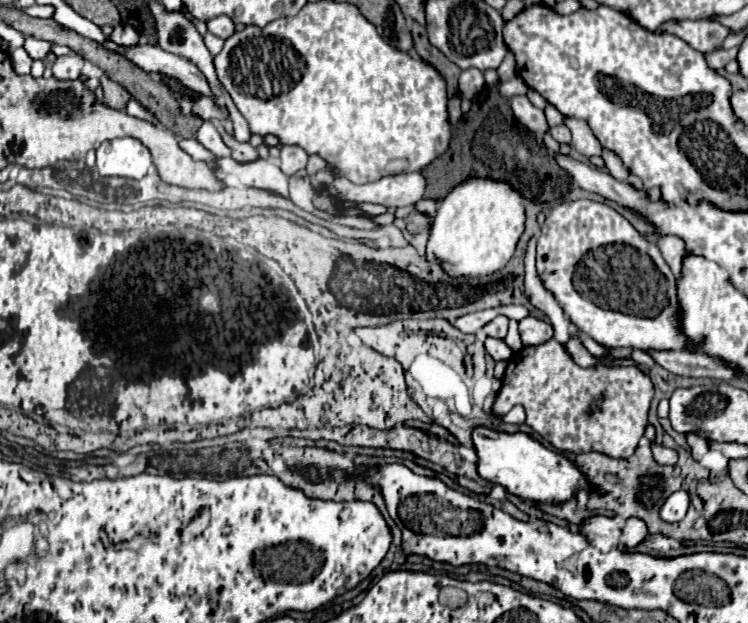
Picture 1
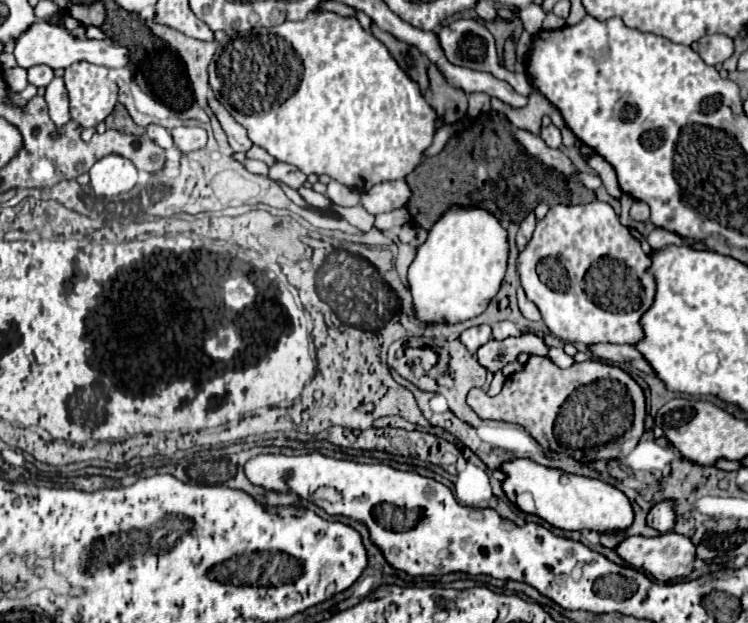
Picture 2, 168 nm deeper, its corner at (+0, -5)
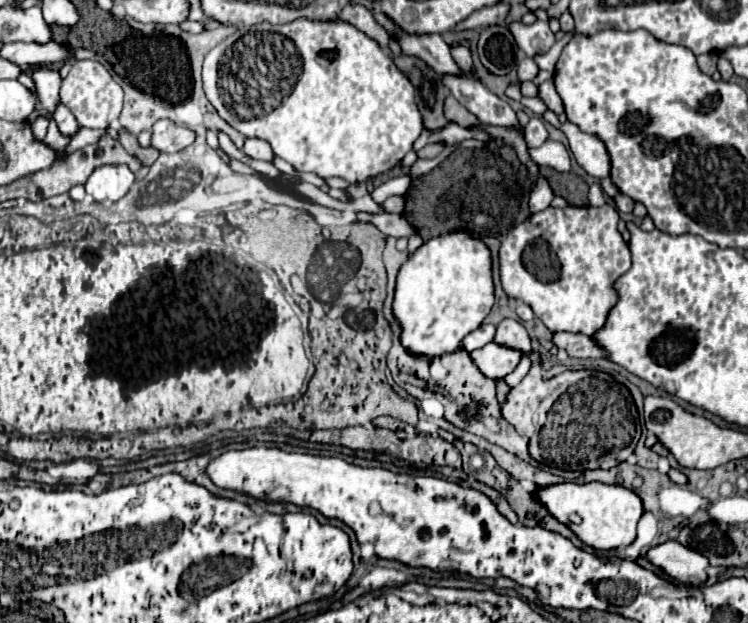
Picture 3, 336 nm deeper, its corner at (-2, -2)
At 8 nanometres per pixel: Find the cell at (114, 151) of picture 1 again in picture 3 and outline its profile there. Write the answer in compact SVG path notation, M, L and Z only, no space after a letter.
M102 166L86 180L84 190L94 202L116 202L128 194L134 184L134 174L128 166Z

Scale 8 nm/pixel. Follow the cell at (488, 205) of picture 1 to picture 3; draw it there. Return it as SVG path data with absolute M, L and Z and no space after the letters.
M454 232L428 240L416 250L414 256L410 256L402 264L396 276L392 314L400 326L400 344L406 348L406 352L410 356L426 356L432 360L440 358L442 354L456 352L460 348L462 338L482 324L492 304L494 304L494 284L492 284L490 250L468 232Z

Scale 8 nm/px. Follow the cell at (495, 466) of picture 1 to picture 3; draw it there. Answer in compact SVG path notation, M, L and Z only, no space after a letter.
M600 482L592 484L556 484L536 492L538 502L542 502L548 512L566 524L584 544L594 550L620 550L636 540L636 526L644 514L642 500L634 490L624 486L608 486Z

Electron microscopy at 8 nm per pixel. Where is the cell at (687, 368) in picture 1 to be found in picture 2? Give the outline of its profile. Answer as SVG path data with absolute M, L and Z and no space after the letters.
M604 343L604 345L590 345L590 351L594 357L606 359L610 363L632 363L636 369L640 369L648 375L656 375L656 373L652 373L652 365L648 365L648 361L644 361L644 357L640 357L640 351L632 345Z

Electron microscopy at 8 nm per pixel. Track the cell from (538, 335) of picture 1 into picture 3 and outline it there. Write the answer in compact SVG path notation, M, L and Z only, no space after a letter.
M490 342L484 348L470 352L470 358L484 376L496 380L496 378L504 378L516 368L516 364L520 362L520 352Z

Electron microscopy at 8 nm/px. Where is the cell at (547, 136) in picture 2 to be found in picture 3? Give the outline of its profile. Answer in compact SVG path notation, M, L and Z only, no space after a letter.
M530 118L530 122L524 126L524 140L528 148L538 148L548 140L548 132L544 128L544 122L540 118Z

